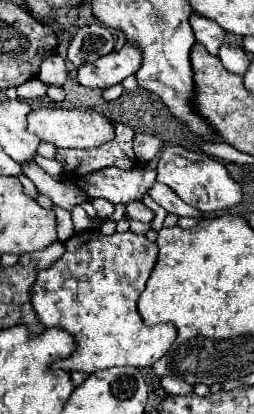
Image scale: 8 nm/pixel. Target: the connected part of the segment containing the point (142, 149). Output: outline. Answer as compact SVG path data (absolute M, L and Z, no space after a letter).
M135 134L135 140L133 140L133 150L135 150L135 156L143 162L149 162L151 158L159 156L163 144L161 140L157 140L155 136L149 136L149 134Z

